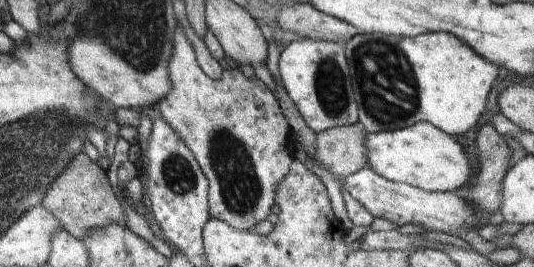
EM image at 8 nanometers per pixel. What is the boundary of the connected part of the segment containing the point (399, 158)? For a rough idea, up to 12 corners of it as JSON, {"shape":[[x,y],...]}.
{"shape":[[426,121],[365,132],[367,167],[437,193],[473,181],[459,142]]}

